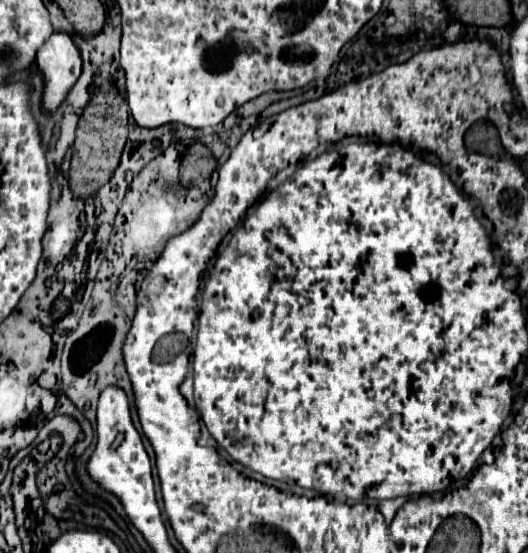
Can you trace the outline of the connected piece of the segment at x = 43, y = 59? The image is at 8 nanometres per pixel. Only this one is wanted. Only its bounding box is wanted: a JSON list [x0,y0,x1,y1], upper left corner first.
[37,33,81,111]

